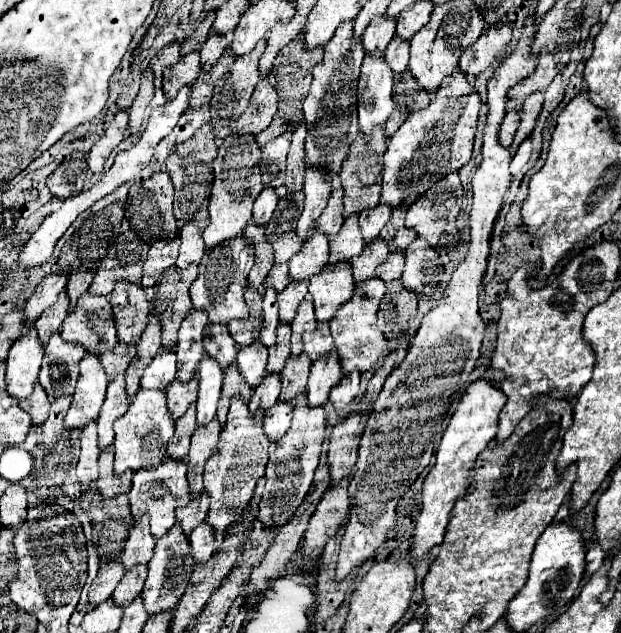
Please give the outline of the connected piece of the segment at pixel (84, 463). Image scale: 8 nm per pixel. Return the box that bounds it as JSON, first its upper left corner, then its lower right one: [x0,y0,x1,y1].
[76,422,98,486]

